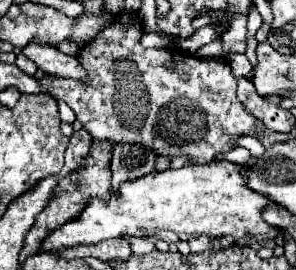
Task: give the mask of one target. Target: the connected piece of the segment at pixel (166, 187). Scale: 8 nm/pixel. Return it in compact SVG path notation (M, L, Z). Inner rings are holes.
M221 160L221 162L211 162L211 164L189 164L179 170L167 168L163 172L149 172L141 178L121 182L117 192L111 192L111 198L107 202L93 198L85 210L69 220L67 224L55 228L43 242L39 252L57 252L61 248L77 246L77 244L97 244L105 238L117 238L117 236L137 236L137 238L149 238L149 236L159 236L161 232L175 232L181 238L195 238L195 236L209 236L209 238L221 238L221 236L253 236L257 242L265 242L269 238L277 238L279 230L265 224L261 218L261 210L271 204L271 200L265 200L265 196L257 196L257 192L249 190L245 186L247 176L239 174L239 164Z

